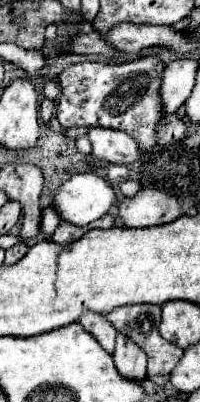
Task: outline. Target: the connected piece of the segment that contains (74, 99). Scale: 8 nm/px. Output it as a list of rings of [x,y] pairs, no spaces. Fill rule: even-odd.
[[[158,56],[136,58],[118,66],[104,62],[80,62],[64,66],[58,74],[62,94],[58,98],[56,118],[64,128],[102,126],[126,132],[138,142],[140,152],[148,152],[156,146],[156,130],[164,118],[160,102],[162,74],[164,64]]]

